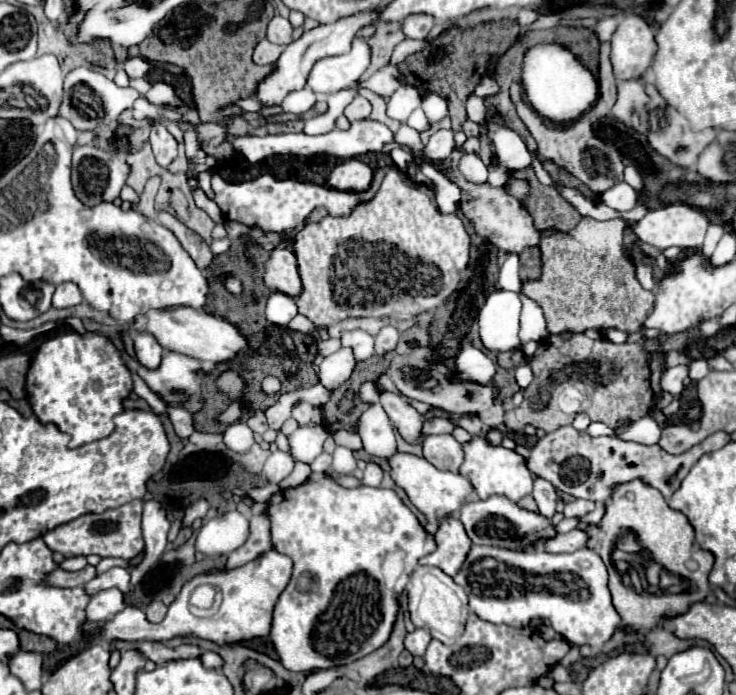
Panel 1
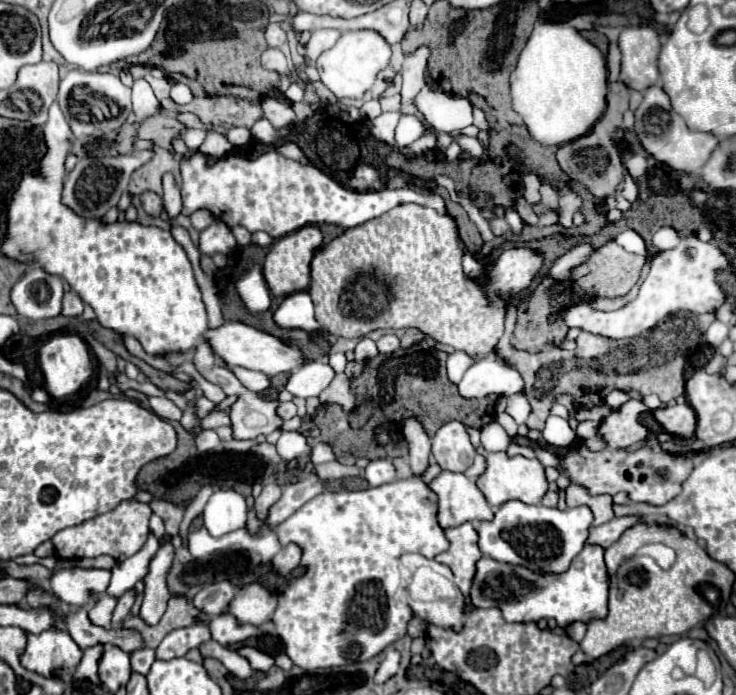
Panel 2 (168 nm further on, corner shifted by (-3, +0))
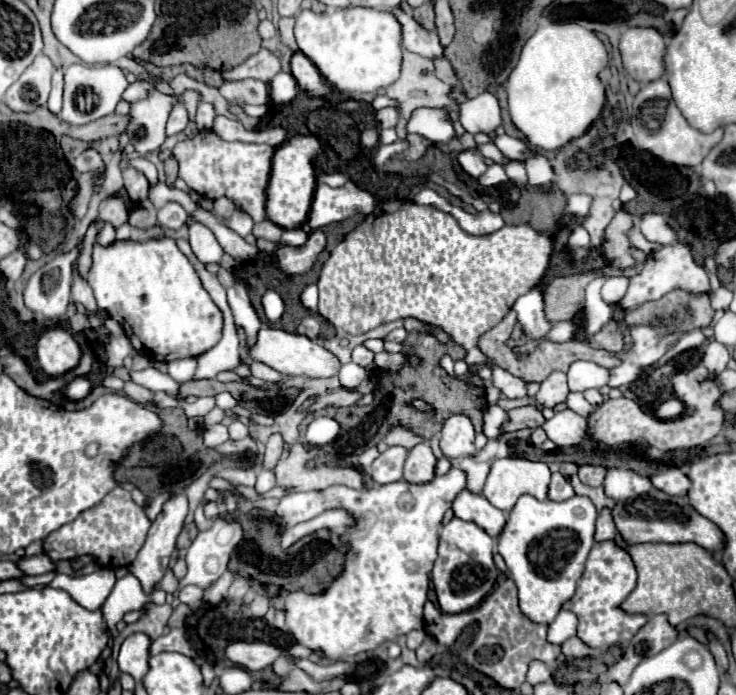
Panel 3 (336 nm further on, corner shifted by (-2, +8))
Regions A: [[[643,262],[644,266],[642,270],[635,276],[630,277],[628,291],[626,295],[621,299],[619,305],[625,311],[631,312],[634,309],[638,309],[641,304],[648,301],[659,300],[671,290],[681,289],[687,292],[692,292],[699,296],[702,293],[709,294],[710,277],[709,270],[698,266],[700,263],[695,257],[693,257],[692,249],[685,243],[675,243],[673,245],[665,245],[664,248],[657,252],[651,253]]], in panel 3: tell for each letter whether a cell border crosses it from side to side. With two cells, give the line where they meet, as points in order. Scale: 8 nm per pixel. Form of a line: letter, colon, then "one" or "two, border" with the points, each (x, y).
A: one

